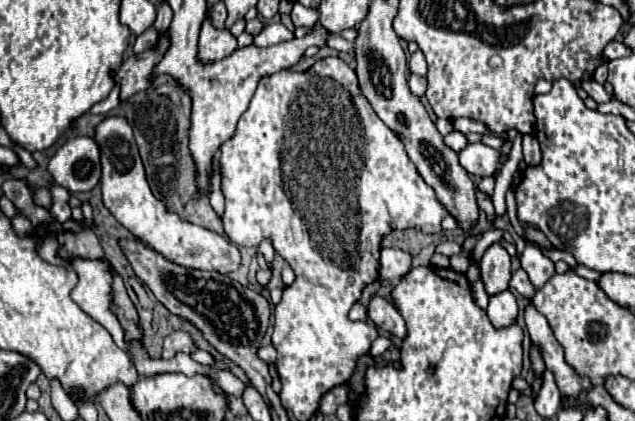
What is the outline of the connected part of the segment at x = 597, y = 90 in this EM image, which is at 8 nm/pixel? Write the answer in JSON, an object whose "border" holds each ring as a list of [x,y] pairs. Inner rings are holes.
{"border":[[[587,80],[587,81],[580,81],[575,84],[576,88],[584,88],[598,104],[600,102],[610,102],[612,100],[612,96],[604,90],[604,86],[602,84],[598,84],[596,80]]]}

